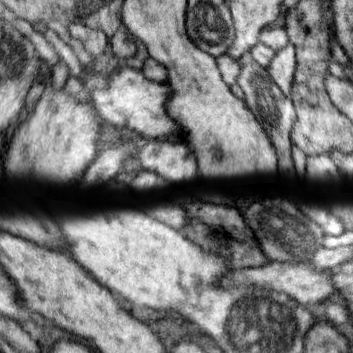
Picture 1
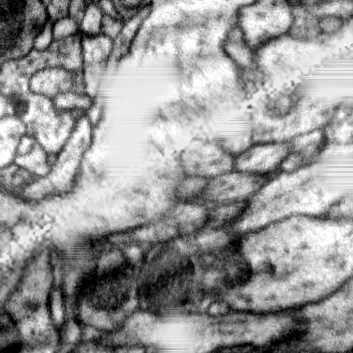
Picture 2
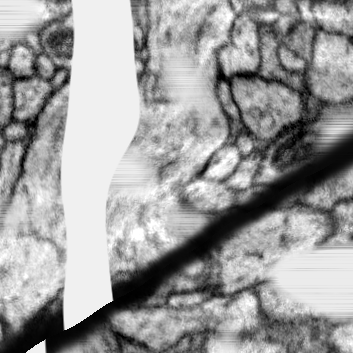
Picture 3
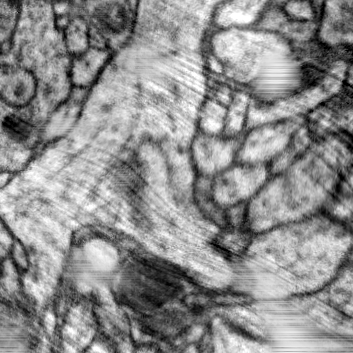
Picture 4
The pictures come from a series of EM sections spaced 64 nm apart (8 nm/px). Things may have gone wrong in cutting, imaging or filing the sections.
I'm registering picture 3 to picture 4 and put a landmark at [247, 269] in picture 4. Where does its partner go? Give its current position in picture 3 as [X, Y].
[222, 254]

